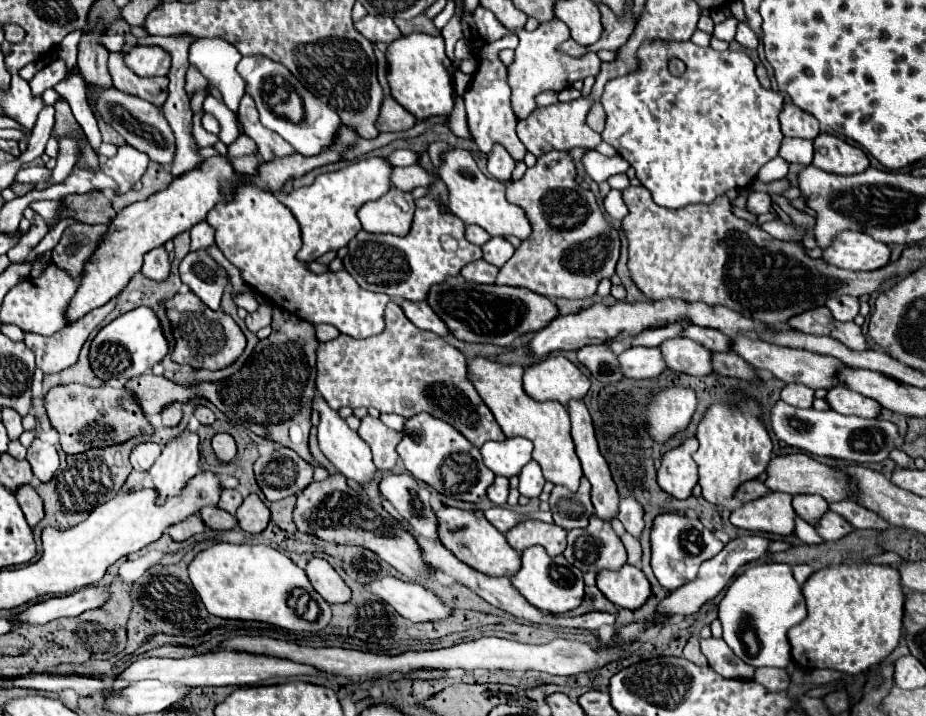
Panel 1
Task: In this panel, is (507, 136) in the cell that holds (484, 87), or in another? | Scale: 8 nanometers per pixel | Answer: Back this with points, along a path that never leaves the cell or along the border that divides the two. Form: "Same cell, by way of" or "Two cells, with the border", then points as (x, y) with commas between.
Same cell, by way of (489, 112)

